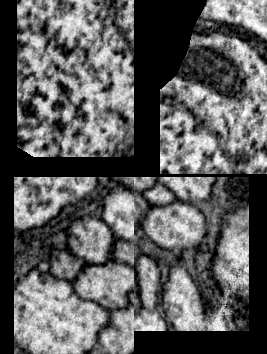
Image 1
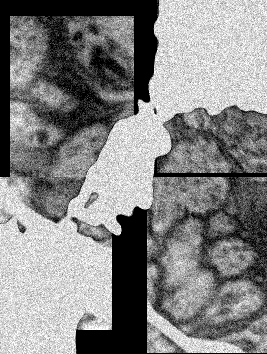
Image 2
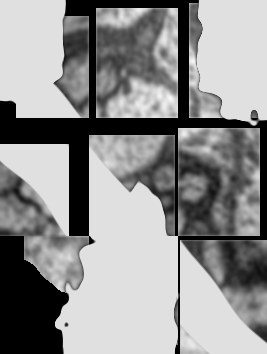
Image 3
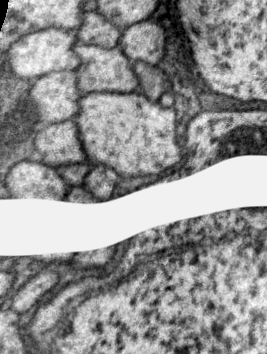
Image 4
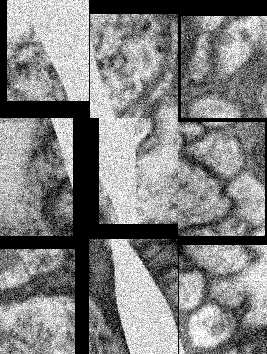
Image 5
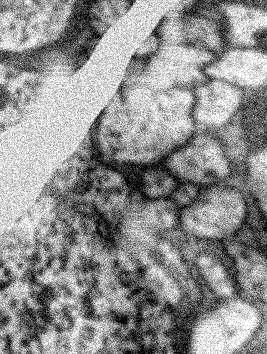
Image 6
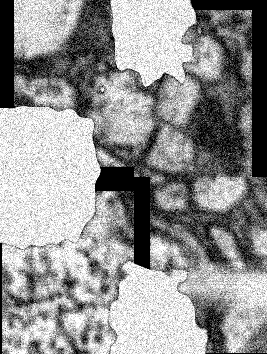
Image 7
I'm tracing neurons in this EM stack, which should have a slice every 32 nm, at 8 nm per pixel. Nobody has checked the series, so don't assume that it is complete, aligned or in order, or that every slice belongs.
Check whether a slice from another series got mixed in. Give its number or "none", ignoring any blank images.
none

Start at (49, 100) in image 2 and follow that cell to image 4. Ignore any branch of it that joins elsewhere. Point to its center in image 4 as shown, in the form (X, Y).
(36, 287)

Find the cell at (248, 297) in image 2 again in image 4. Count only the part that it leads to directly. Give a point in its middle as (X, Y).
(127, 1)

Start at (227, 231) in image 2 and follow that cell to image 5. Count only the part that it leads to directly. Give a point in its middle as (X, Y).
(159, 255)

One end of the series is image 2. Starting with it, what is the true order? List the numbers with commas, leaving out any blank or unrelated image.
2, 6, 3, 1, 5, 7, 4

